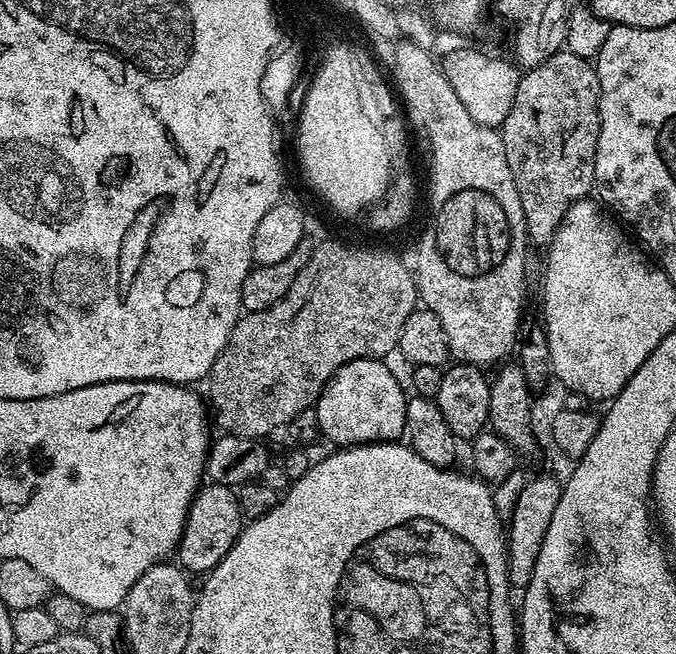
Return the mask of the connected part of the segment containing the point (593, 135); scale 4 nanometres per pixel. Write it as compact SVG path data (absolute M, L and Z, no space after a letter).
M567 50L556 52L537 68L527 69L518 82L510 114L502 125L504 149L510 162L512 177L522 202L524 221L528 227L528 239L533 245L547 246L558 230L566 210L574 202L585 199L597 183L596 151L600 133L600 83L592 60L578 58Z

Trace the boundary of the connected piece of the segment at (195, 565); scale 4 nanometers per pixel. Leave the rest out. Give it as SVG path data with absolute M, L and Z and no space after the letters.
M205 483L192 499L188 508L188 517L182 530L182 538L178 549L178 564L184 572L207 574L226 558L226 554L234 546L234 542L242 531L240 501L237 493L227 484Z

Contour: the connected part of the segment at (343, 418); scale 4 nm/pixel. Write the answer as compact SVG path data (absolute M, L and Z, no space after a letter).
M380 358L351 360L332 376L314 405L321 433L333 445L375 444L396 442L405 435L406 406L409 397L396 381L396 376Z

